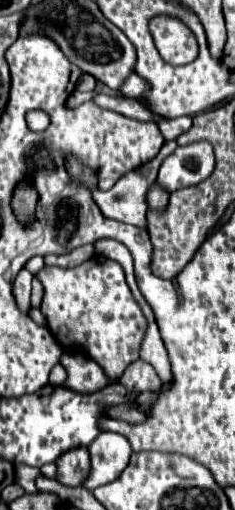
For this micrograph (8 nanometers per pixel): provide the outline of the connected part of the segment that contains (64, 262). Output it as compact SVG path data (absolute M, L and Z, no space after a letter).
M86 244L86 246L82 246L82 248L76 248L76 250L72 250L72 252L64 254L64 256L52 256L52 254L50 254L50 256L44 256L44 260L46 260L48 266L72 268L72 266L80 266L80 264L88 262L94 254L96 254L94 244Z

